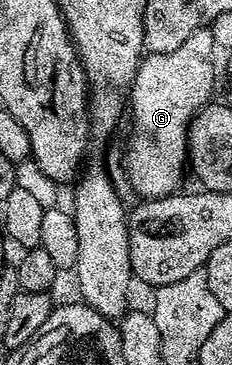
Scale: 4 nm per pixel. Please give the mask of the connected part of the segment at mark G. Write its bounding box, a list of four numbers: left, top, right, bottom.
[126,29,215,198]

